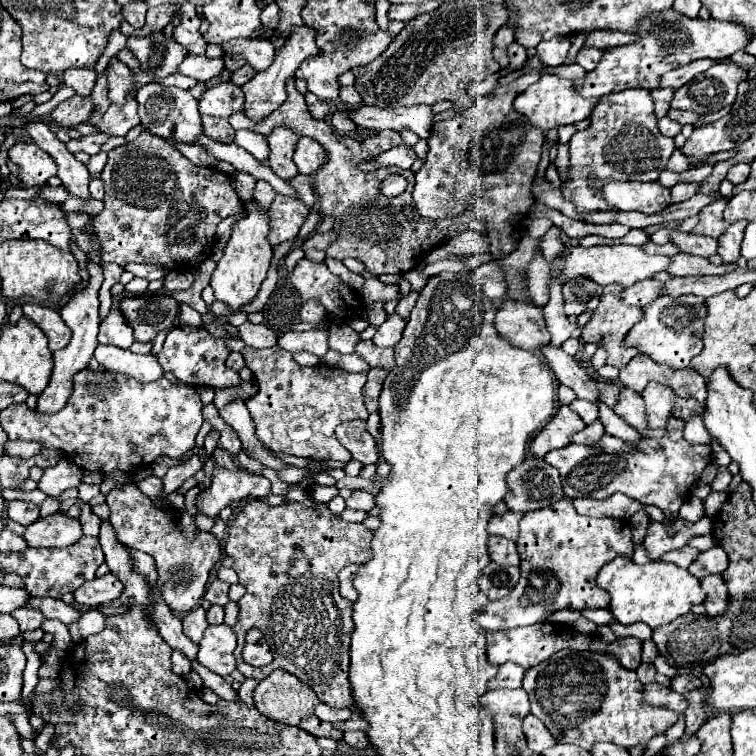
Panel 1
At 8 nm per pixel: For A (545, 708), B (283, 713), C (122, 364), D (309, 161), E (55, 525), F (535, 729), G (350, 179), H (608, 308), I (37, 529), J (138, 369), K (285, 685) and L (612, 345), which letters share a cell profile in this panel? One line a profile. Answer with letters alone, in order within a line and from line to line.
A
B K
C J
D
E I
F
G
H L

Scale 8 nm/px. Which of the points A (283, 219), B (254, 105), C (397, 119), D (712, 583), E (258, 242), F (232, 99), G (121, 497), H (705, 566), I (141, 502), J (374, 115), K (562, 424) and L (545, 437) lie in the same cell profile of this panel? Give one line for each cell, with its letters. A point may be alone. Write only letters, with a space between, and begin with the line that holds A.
A
B
C J
D
E
F
G I
H
K L

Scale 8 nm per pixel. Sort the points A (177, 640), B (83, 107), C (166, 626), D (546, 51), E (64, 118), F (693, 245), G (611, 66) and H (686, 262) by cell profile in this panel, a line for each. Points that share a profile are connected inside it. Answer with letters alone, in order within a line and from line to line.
A C
B E
D
F
G
H

